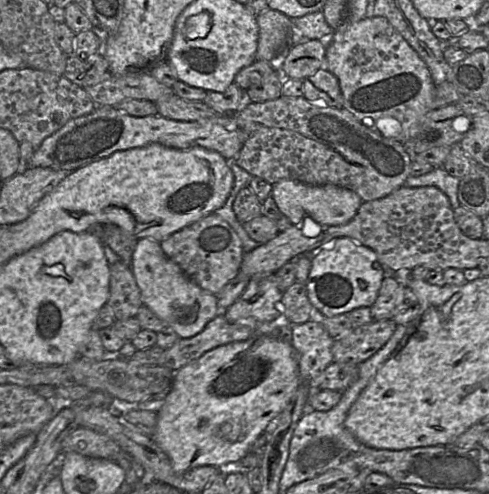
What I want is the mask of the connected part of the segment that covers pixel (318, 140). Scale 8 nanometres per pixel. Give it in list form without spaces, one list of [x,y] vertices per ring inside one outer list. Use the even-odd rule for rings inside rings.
[[[175,93],[160,97],[155,102],[155,105],[157,107],[158,114],[160,114],[161,116],[180,121],[194,121],[200,118],[211,118],[222,115],[231,115],[231,117],[235,120],[237,126],[245,133],[245,141],[238,155],[236,156],[236,159],[227,159],[227,160],[231,160],[231,163],[235,162],[238,166],[246,170],[252,176],[260,177],[266,180],[267,182],[269,182],[270,184],[273,184],[281,179],[298,180],[300,182],[310,185],[333,184],[354,191],[360,196],[363,202],[367,202],[371,200],[380,199],[389,195],[390,193],[392,193],[393,191],[404,185],[405,181],[410,176],[410,170],[412,164],[411,152],[406,150],[406,146],[402,145],[400,142],[394,139],[385,138],[384,136],[382,136],[375,129],[375,124],[373,124],[373,127],[371,128],[365,126],[352,113],[350,113],[348,110],[346,110],[343,107],[335,108],[327,106],[321,101],[310,102],[304,96],[292,97],[292,96],[285,96],[282,94],[280,97],[273,100],[268,100],[265,102],[254,102],[254,103],[251,102],[243,109],[232,113],[219,113],[213,108],[211,108],[209,105],[207,105],[204,101],[192,101],[192,100],[183,99],[178,95],[176,95]]]

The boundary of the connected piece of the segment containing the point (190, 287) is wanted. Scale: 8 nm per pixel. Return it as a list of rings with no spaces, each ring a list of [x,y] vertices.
[[[144,237],[137,240],[131,269],[141,293],[142,304],[171,327],[179,338],[195,336],[221,312],[216,295],[193,282],[178,264],[165,255],[160,242],[154,239]]]

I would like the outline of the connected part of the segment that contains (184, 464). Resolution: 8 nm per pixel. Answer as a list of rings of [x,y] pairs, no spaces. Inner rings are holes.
[[[252,335],[245,341],[218,346],[174,372],[164,405],[157,412],[157,424],[151,438],[167,454],[176,473],[239,461],[269,423],[288,406],[299,383],[298,354],[292,343],[266,335]]]

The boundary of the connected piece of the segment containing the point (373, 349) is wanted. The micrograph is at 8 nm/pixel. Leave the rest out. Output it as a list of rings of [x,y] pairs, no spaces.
[[[373,320],[361,326],[355,326],[343,337],[334,340],[332,347],[333,362],[360,364],[374,355],[390,339],[396,330],[396,323],[391,320]]]

